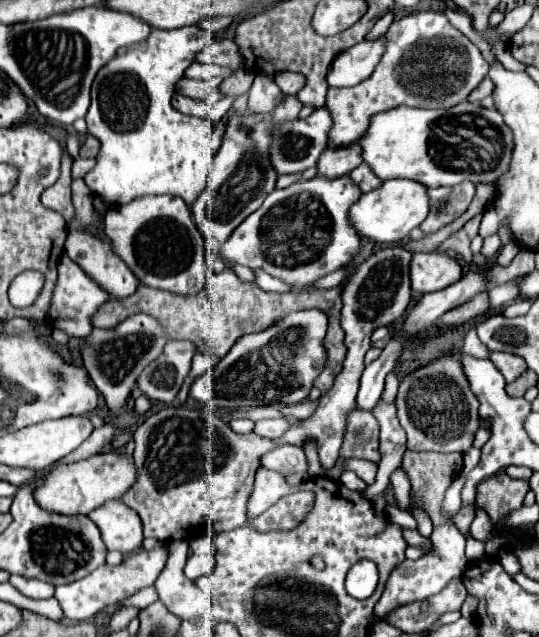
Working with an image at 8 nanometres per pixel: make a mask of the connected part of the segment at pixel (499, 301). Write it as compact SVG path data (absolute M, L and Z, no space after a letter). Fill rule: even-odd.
M504 283L504 285L492 287L488 291L488 295L490 295L490 307L506 307L506 305L510 305L516 299L518 291L514 289L514 285Z

